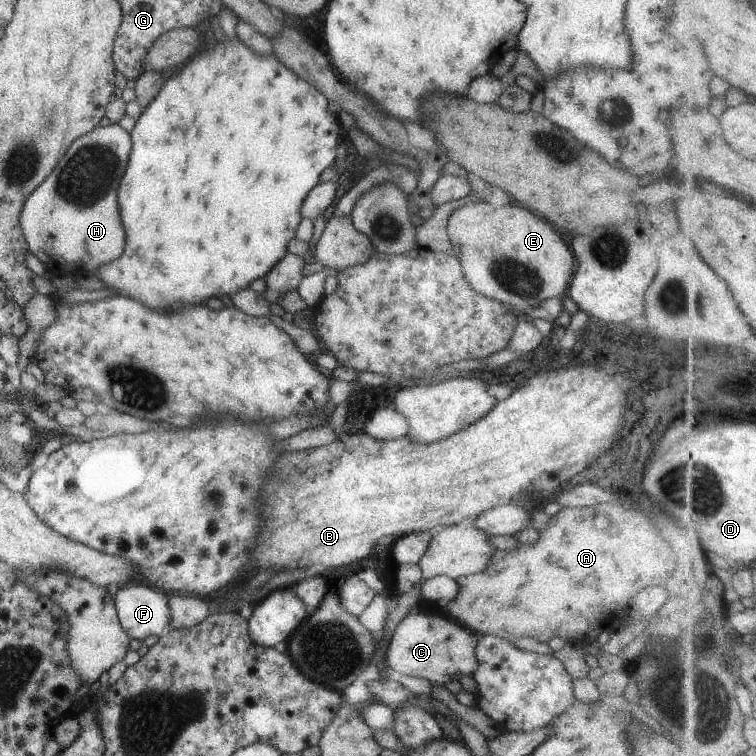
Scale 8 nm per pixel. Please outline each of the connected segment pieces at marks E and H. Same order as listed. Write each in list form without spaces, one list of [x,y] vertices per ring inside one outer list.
[[[472,200],[450,212],[447,232],[454,246],[454,253],[461,260],[464,278],[476,292],[509,305],[521,314],[538,307],[548,298],[566,294],[575,268],[574,255],[548,222],[536,218],[526,208],[520,208],[520,205],[512,202],[494,207],[489,202]]]
[[[118,123],[94,128],[72,142],[52,174],[24,202],[19,219],[28,251],[52,272],[76,264],[84,272],[94,273],[124,252],[126,232],[120,220],[118,186],[128,166],[130,148],[131,133]]]

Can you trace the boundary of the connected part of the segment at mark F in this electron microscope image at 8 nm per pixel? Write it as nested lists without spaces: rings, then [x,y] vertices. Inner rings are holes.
[[[130,581],[114,598],[122,630],[131,639],[160,636],[170,626],[169,595],[142,582]]]

